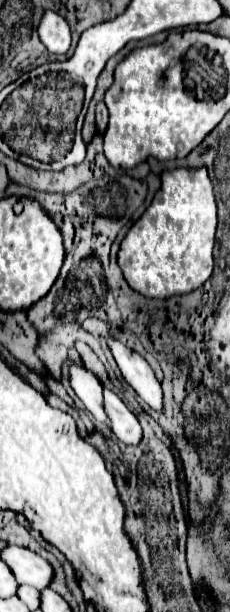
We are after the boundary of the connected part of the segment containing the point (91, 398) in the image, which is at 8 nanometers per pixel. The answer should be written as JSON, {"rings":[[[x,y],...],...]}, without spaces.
{"rings":[[[72,364],[70,366],[70,384],[72,384],[74,392],[78,394],[78,398],[84,402],[86,410],[90,410],[98,422],[102,422],[108,430],[112,430],[110,420],[104,410],[104,390],[102,390],[102,384],[98,382],[98,378],[88,368]]]}

